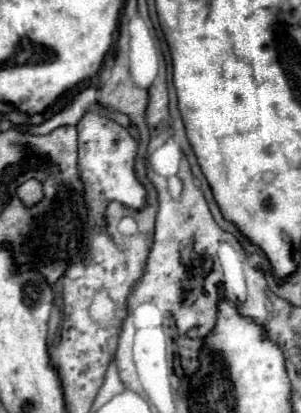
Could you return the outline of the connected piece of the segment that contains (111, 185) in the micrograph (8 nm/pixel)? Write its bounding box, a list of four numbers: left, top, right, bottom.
[77,113,145,225]

